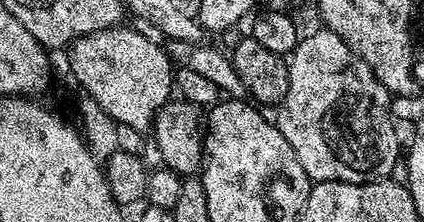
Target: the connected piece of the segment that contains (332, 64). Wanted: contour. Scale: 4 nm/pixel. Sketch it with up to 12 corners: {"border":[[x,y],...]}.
{"border":[[340,34],[303,35],[276,108],[311,182],[400,164],[392,93]]}

